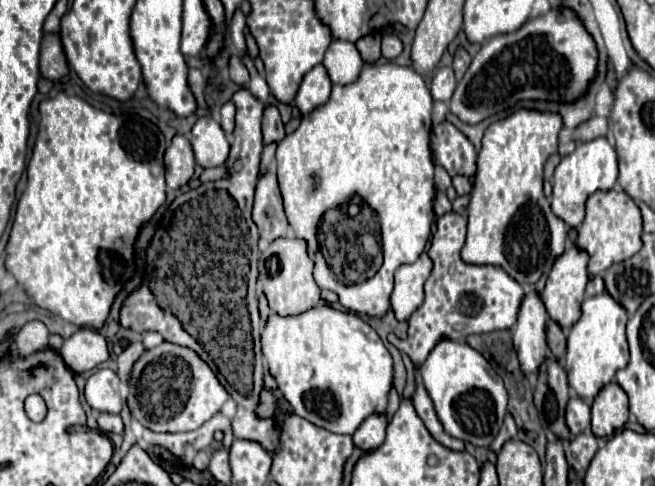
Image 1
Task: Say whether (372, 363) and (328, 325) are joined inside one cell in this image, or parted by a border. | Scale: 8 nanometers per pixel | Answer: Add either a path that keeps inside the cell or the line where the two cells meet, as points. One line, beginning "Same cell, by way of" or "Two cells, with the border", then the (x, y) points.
Same cell, by way of (347, 345)

